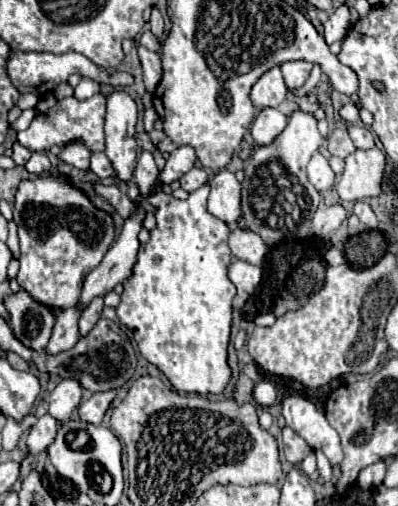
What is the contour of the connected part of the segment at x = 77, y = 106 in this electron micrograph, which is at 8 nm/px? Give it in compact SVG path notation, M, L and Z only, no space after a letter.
M95 94L95 96L91 96L89 100L83 100L83 102L75 100L73 96L59 100L57 106L53 106L45 114L37 114L35 120L31 122L31 126L27 130L19 132L17 138L31 152L45 152L55 144L65 146L65 144L71 144L75 140L81 140L83 146L87 146L91 152L99 152L99 150L105 148L105 134L103 134L105 104L107 104L107 100L101 94Z

